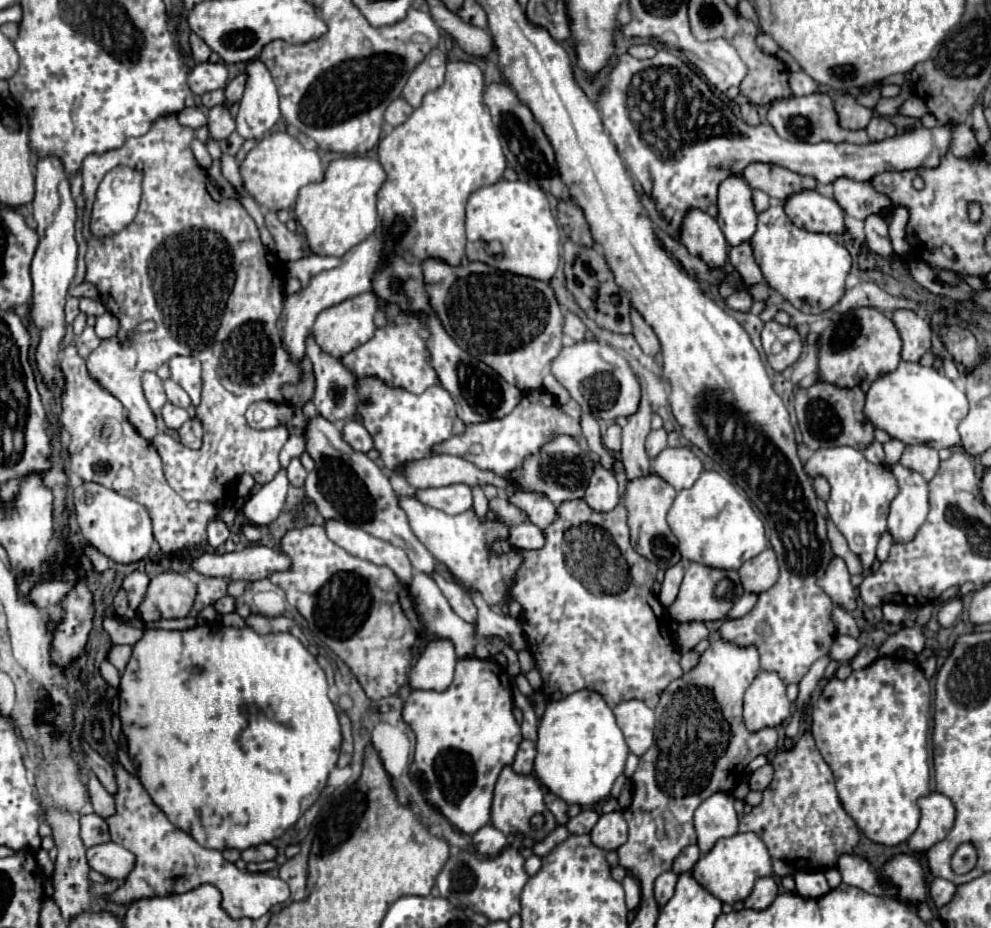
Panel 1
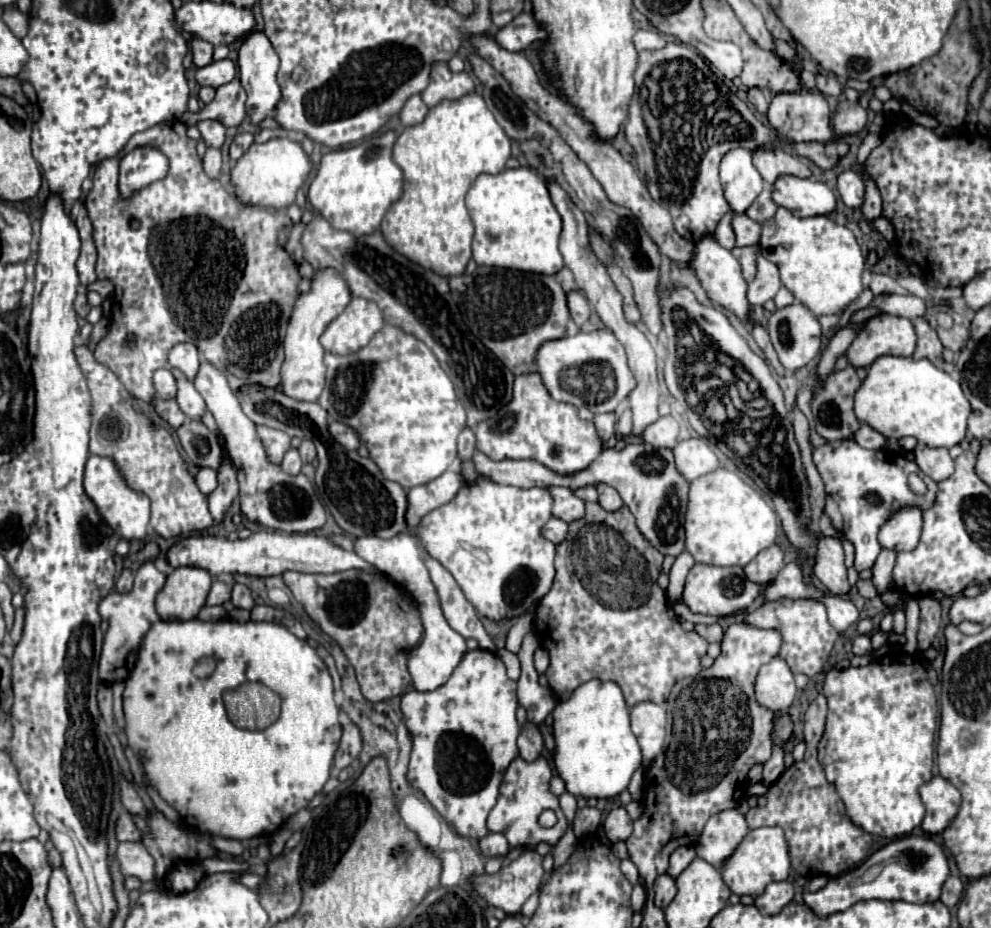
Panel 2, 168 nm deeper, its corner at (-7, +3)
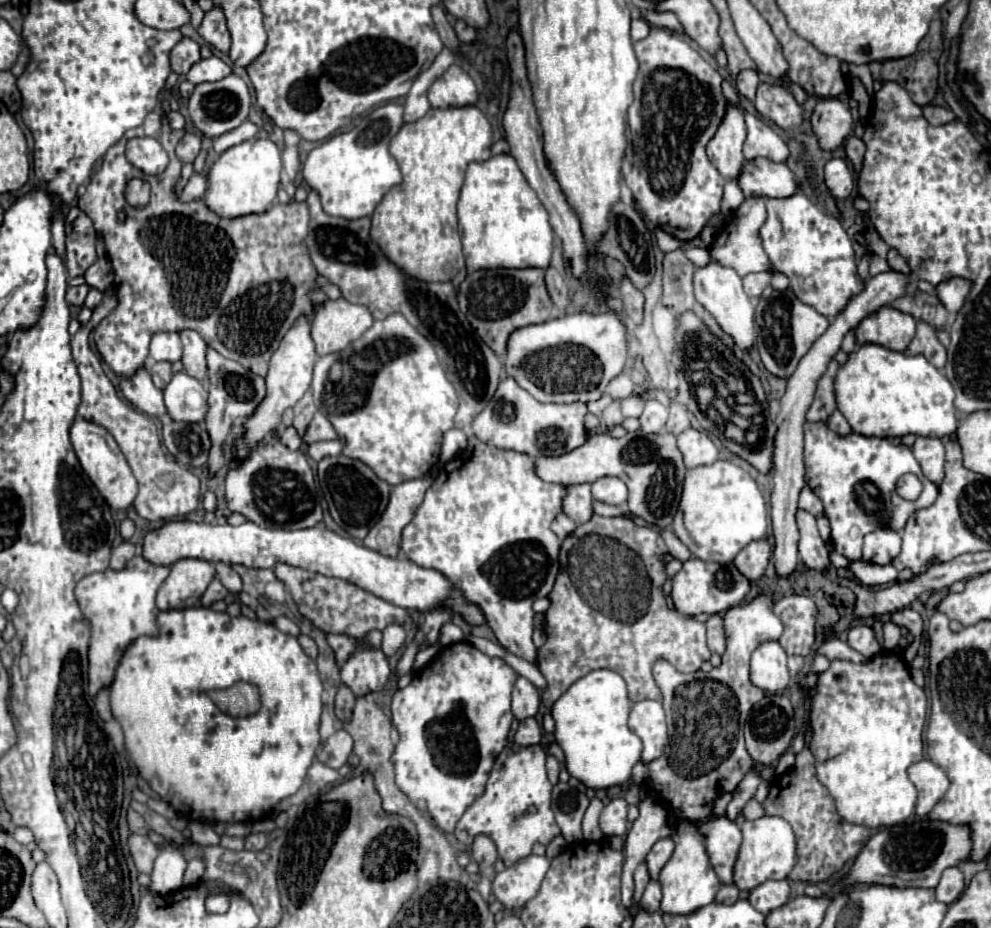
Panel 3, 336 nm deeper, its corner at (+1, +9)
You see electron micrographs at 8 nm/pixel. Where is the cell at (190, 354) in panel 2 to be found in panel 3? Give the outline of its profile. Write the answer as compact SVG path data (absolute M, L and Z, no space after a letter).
M154 333L150 341L150 355L156 361L180 361L182 359L182 343L178 333Z

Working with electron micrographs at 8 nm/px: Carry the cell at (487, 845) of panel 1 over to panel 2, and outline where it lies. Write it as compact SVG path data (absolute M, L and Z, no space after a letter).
M488 833L480 839L480 851L486 859L490 857L504 857L508 853L510 845L502 833Z

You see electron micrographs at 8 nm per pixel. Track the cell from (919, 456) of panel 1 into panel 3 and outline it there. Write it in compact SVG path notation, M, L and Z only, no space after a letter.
M916 437L912 447L916 461L922 467L922 473L932 483L940 483L944 479L944 445L936 437Z

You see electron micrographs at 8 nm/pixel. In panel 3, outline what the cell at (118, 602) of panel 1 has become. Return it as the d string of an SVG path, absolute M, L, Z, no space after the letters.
M124 541L120 543L118 547L112 549L112 559L110 559L110 567L112 569L122 569L134 555L136 555L136 545L130 543L130 541Z

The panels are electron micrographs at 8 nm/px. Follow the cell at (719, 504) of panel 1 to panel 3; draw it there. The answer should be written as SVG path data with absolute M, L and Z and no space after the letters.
M716 461L686 473L684 491L676 515L680 513L688 535L710 555L708 561L730 563L750 541L764 539L768 511L756 481L730 461Z

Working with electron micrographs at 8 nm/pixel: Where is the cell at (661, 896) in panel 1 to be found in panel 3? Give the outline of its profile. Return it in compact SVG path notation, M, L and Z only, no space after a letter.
M650 881L640 899L640 907L644 911L660 911L660 901L662 901L662 887L658 881Z

